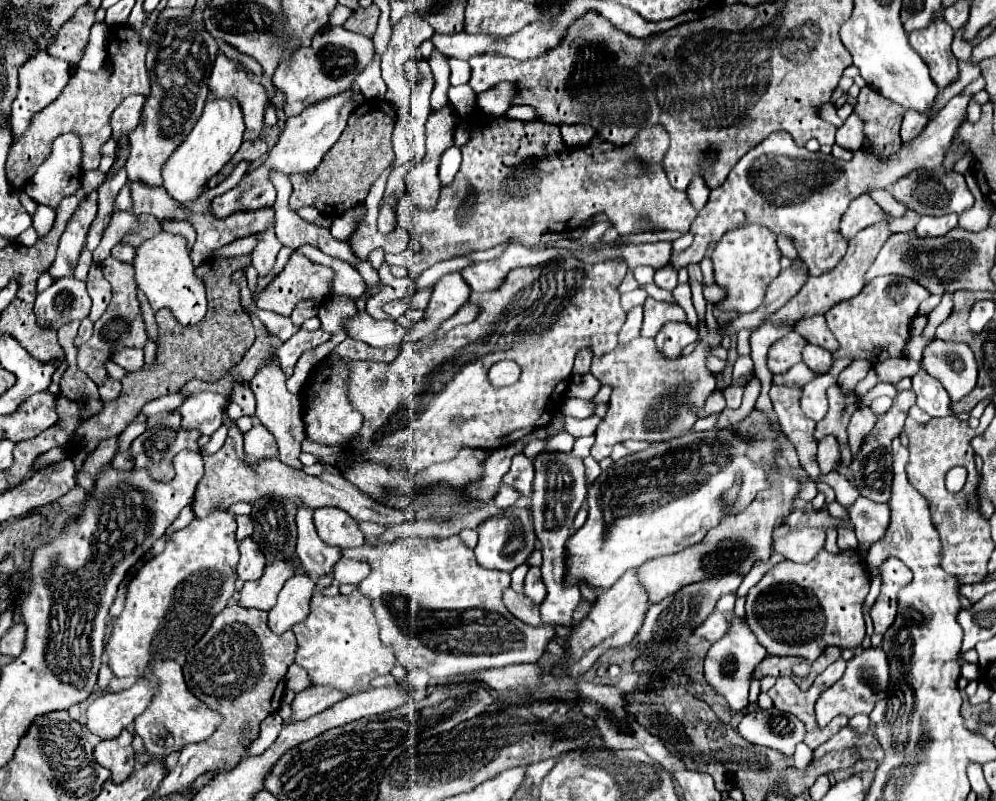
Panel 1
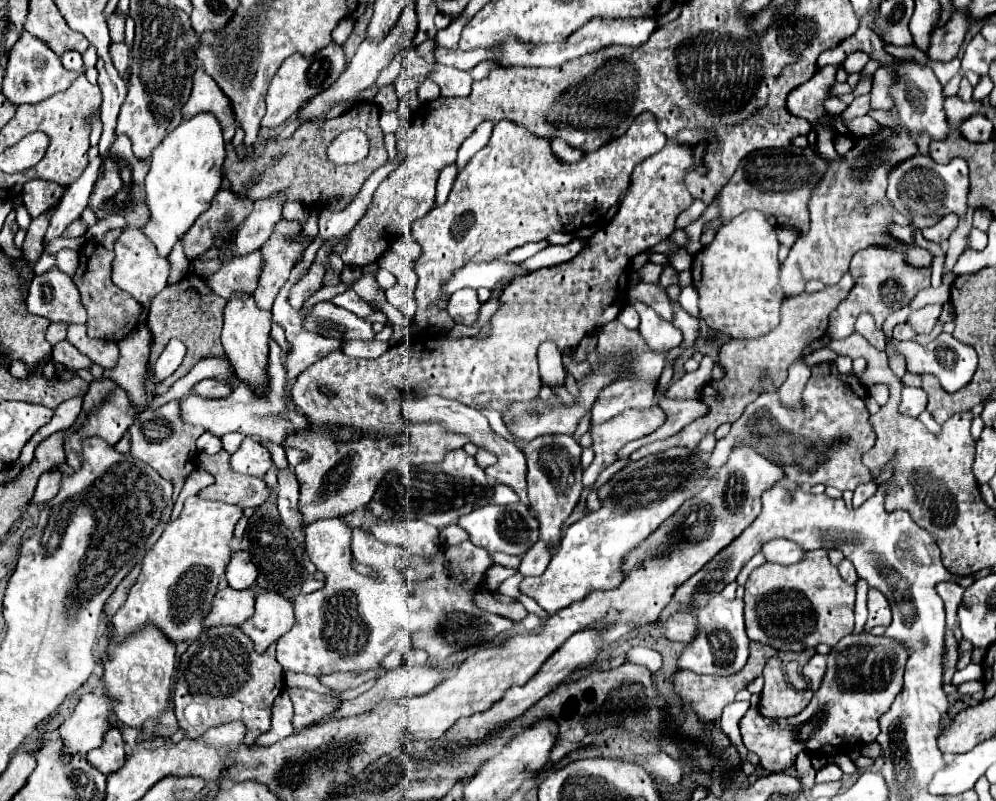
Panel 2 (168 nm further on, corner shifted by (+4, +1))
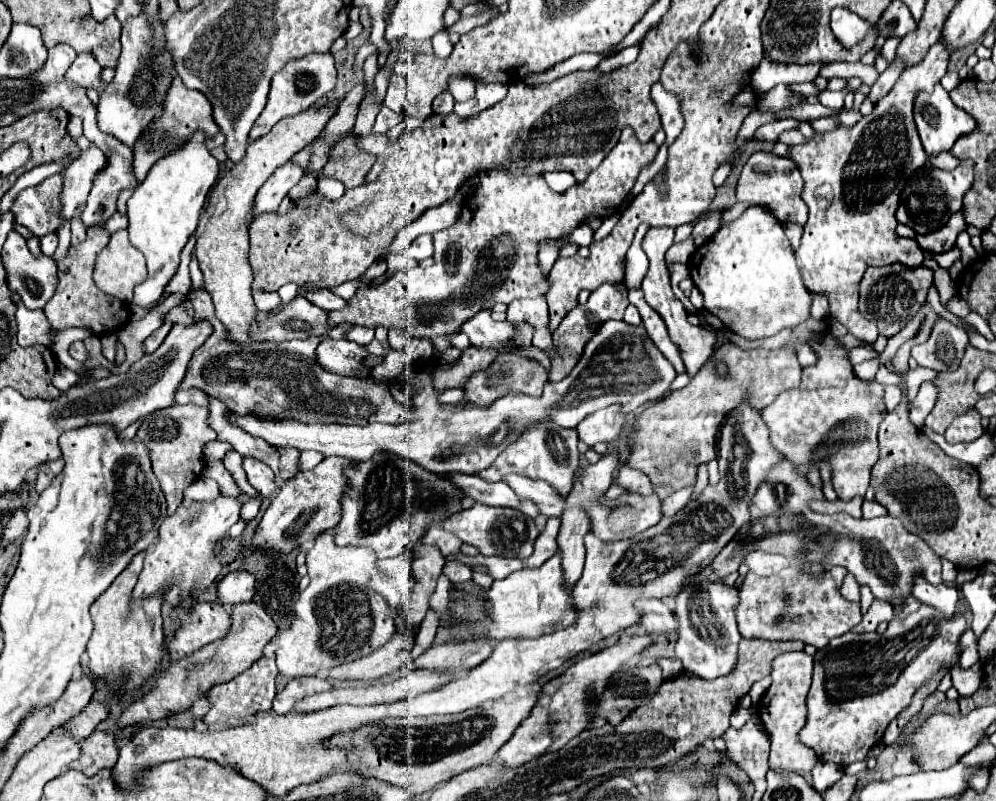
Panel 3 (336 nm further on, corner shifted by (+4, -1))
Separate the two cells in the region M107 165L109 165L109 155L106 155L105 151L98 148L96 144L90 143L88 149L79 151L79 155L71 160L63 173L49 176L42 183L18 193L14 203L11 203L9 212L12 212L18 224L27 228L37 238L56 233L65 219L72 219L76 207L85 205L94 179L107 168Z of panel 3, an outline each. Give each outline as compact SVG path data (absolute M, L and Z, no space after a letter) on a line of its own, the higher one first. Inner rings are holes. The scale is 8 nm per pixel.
M90 143L86 150L71 160L63 171L63 190L60 194L63 219L72 219L76 207L85 205L94 179L109 165L109 155Z
M63 173L54 174L44 179L42 183L28 187L18 193L14 203L11 203L9 212L14 215L14 220L24 226L33 236L42 238L46 234L56 233L64 221L60 194L63 190Z

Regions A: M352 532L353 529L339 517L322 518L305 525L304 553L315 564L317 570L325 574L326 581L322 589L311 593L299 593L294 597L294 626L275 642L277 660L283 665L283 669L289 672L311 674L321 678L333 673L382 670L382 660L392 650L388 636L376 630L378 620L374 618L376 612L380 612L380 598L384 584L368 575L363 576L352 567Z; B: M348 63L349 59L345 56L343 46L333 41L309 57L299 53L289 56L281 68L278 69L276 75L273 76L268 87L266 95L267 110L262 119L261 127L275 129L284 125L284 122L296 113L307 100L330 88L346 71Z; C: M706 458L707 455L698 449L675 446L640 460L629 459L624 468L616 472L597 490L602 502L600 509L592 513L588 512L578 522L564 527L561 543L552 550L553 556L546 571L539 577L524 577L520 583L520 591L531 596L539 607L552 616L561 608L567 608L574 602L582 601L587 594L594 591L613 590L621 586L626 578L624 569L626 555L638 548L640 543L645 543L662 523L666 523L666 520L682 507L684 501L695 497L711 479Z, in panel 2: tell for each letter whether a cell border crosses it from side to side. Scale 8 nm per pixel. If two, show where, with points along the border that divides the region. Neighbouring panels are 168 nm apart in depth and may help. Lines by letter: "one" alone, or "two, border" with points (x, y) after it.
A: one
B: one
C: one

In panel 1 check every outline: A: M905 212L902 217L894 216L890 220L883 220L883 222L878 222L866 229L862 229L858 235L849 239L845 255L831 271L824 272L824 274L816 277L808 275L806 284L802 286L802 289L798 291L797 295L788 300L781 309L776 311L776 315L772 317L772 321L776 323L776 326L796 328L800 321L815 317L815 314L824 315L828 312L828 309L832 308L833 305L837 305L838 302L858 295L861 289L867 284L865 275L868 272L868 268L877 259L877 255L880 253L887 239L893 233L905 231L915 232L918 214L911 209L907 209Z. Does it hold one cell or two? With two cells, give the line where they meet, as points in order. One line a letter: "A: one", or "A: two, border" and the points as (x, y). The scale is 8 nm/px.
A: one

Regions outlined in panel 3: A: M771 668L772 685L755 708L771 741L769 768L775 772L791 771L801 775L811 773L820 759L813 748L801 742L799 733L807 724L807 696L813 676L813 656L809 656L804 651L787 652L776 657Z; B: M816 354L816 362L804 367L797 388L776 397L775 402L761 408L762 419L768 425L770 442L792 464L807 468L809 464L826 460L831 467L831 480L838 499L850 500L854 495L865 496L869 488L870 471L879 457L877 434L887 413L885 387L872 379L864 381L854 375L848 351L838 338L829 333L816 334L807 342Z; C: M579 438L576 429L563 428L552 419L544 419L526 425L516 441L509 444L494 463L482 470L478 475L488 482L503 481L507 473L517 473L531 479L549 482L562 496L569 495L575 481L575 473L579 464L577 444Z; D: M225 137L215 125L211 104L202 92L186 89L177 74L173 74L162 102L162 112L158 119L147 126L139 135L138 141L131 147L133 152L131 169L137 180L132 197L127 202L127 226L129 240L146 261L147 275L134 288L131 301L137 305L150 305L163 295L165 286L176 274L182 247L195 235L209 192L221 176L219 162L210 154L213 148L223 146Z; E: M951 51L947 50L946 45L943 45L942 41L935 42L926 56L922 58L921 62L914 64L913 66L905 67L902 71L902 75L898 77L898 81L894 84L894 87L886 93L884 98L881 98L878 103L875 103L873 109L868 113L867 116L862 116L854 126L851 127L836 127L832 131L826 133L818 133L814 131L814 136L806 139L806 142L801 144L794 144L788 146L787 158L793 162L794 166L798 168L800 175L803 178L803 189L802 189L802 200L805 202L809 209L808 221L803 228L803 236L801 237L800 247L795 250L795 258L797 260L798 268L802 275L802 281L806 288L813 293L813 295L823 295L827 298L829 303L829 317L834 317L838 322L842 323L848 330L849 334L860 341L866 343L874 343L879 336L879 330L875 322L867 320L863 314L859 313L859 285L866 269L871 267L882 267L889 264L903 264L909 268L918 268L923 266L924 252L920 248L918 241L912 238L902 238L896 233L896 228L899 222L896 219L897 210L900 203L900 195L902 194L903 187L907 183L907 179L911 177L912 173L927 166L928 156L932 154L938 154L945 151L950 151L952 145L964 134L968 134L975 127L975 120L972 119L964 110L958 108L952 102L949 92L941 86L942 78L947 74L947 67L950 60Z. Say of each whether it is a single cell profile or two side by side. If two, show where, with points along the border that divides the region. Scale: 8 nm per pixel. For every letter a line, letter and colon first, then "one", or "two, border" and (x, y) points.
A: one
B: one
C: one
D: two, border (209, 151), (205, 147), (204, 136), (196, 132), (178, 149), (163, 156), (137, 185)
E: two, border (940, 83), (930, 92), (920, 93), (914, 99), (912, 108), (919, 140), (928, 155)

